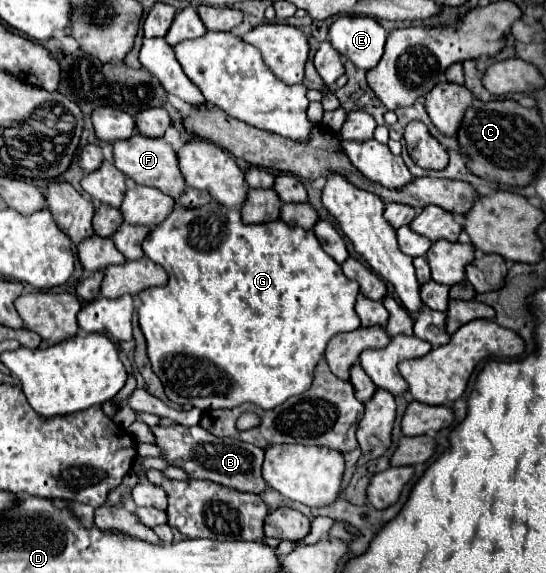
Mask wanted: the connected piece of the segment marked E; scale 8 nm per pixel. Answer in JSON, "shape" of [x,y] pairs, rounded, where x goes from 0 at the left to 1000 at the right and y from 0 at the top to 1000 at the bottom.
{"shape":[[[621,28],[603,49],[603,70],[665,122],[679,122],[701,98],[709,52],[672,28]]]}

